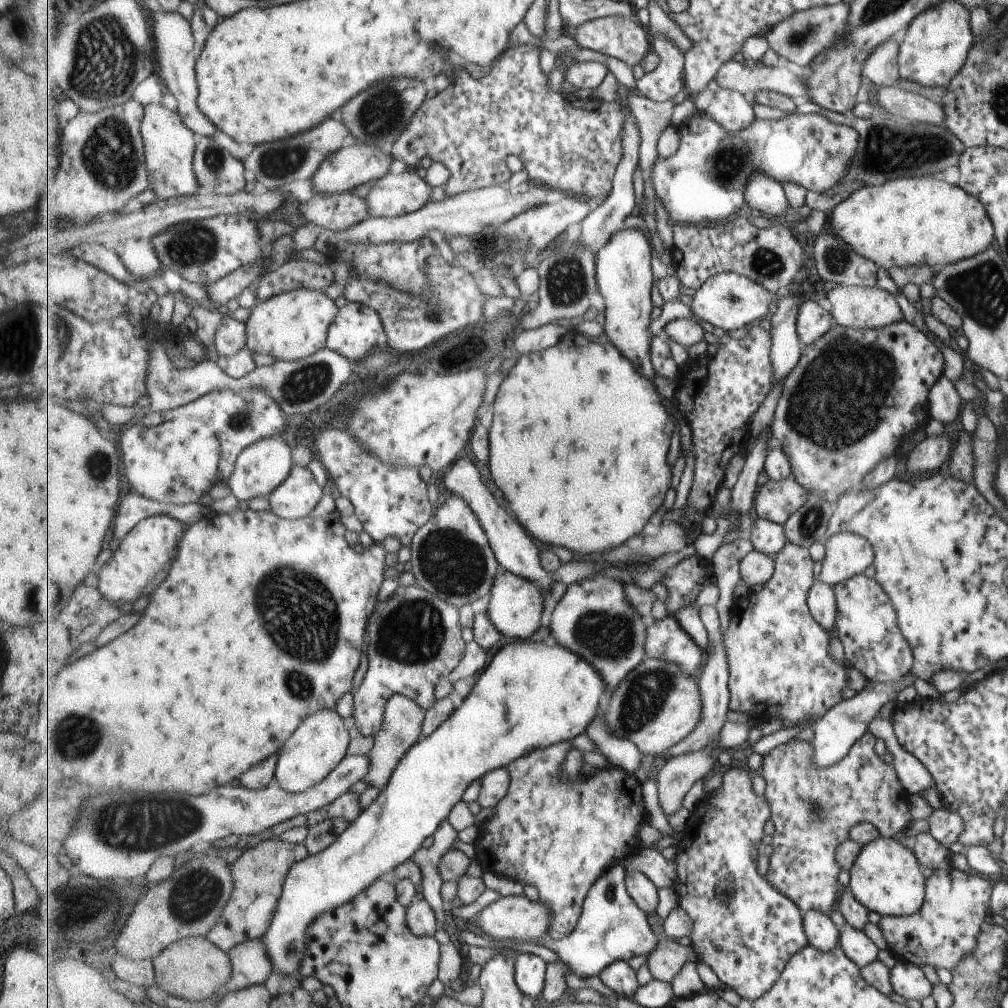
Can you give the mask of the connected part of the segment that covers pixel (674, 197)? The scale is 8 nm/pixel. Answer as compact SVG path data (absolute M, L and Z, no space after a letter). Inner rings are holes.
M697 111L682 122L677 130L680 135L679 147L675 154L667 158L657 156L651 172L651 188L656 198L665 204L671 222L683 226L722 223L749 211L747 184L761 172L769 174L781 184L794 182L804 186L806 191L825 192L845 174L851 157L857 150L858 135L855 129L835 126L817 113L793 112L786 118L775 120L756 118L745 130L727 132L719 120L713 120L713 116L705 116L705 112Z

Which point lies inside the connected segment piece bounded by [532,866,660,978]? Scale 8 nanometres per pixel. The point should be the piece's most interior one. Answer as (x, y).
(612, 928)

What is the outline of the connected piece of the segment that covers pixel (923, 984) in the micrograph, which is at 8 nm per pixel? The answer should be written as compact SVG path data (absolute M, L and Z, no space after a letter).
M897 960L889 970L889 975L893 993L902 996L906 1001L920 1002L931 994L933 987L925 978L921 967Z

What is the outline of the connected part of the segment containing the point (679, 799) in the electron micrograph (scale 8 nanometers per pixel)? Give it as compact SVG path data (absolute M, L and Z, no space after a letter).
M698 749L695 752L687 752L687 754L681 754L681 756L675 756L675 758L669 758L666 762L660 765L660 768L656 771L656 779L658 785L658 798L660 800L660 808L664 812L666 817L673 816L675 812L679 812L683 806L683 798L685 794L693 788L693 784L698 780L703 780L716 760L715 752L705 753Z

